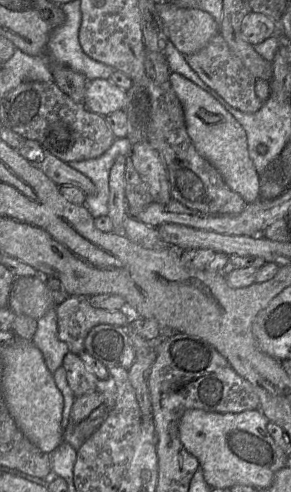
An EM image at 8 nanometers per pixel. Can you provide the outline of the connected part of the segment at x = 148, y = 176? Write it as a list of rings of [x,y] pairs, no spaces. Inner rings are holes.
[[[139,142],[134,144],[131,159],[133,167],[148,185],[153,202],[167,205],[171,197],[166,170],[159,153],[148,143]]]

